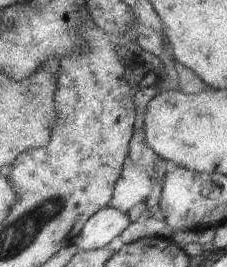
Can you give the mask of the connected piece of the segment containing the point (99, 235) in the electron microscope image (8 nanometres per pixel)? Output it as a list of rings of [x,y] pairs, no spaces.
[[[115,207],[103,208],[85,224],[76,238],[76,245],[83,251],[102,249],[111,244],[131,226],[129,216]]]

